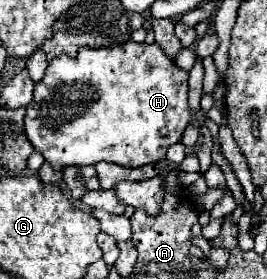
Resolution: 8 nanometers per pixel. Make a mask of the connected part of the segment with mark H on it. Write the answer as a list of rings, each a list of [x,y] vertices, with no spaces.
[[[126,41],[124,45],[114,45],[114,47],[104,47],[104,49],[84,47],[84,49],[78,49],[78,57],[60,55],[60,57],[52,59],[46,69],[44,79],[34,87],[34,99],[26,107],[24,127],[26,127],[26,137],[30,139],[34,149],[40,151],[44,155],[44,159],[56,171],[60,171],[64,165],[96,165],[100,161],[116,163],[122,167],[144,167],[148,163],[158,163],[158,161],[166,159],[168,147],[182,141],[182,135],[184,135],[190,119],[192,119],[192,113],[190,113],[190,105],[188,105],[188,73],[184,69],[180,69],[172,59],[168,59],[166,53],[156,43],[148,45],[148,43]]]

